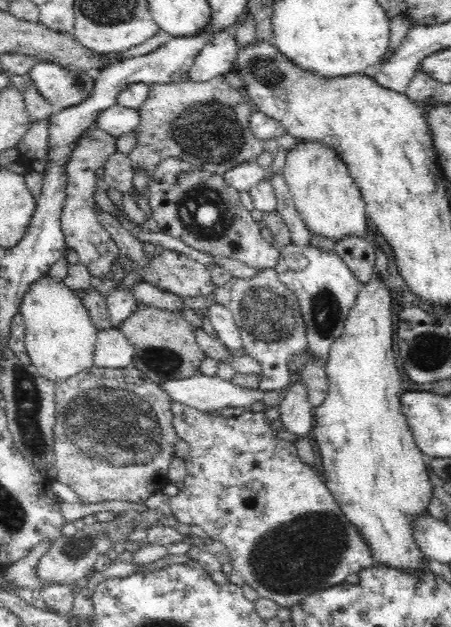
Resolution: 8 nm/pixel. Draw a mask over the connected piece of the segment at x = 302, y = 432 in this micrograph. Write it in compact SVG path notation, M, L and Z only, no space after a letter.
M295 382L278 405L281 413L279 421L285 427L285 432L296 435L298 439L308 438L309 431L314 429L314 408L308 395L305 384Z

